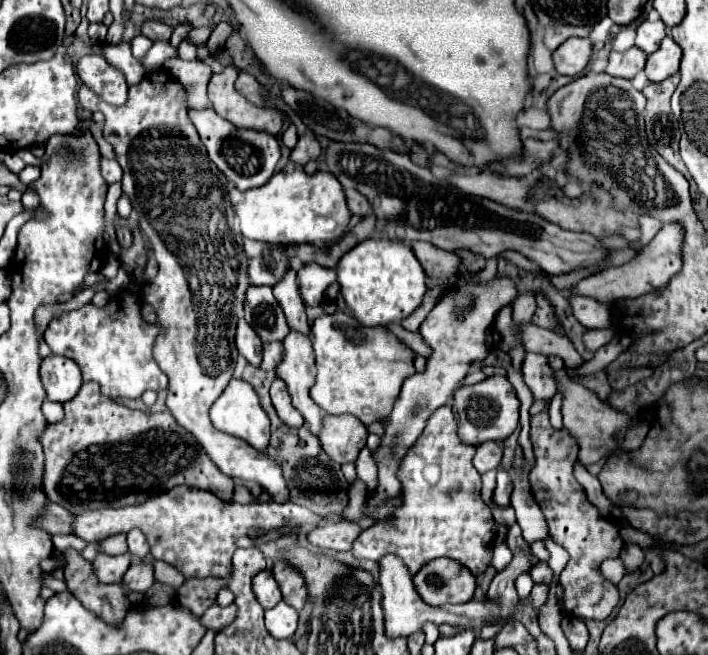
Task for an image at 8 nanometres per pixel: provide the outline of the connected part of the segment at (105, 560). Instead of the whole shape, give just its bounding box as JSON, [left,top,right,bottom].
[94,554,118,582]

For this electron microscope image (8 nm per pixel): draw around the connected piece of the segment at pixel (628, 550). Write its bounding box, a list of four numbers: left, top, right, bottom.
[620,544,644,574]

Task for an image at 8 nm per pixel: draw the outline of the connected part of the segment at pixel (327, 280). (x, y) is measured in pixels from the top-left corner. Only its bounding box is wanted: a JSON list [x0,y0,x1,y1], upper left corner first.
[298,264,336,306]

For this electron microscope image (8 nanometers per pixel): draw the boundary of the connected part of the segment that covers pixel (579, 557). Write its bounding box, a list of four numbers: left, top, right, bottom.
[530,412,624,620]

